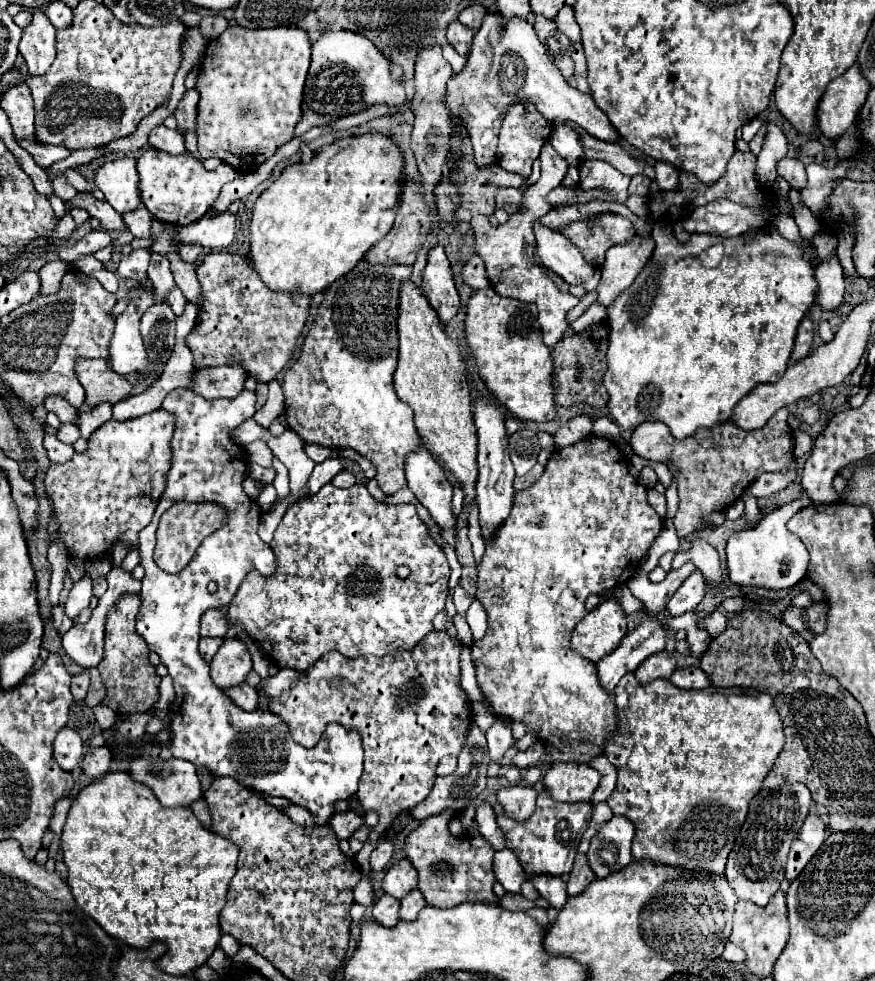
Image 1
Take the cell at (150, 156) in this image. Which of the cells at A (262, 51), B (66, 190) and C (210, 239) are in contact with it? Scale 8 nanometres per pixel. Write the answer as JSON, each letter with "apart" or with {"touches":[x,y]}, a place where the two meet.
{"A":{"touches":[231,167]},"B":"apart","C":{"touches":[191,223]}}

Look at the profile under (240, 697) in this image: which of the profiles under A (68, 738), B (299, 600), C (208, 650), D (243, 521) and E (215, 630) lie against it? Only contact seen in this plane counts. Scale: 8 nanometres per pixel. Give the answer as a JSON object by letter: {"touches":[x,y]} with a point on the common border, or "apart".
{"A":"apart","B":"apart","C":"apart","D":{"touches":[238,705]},"E":"apart"}

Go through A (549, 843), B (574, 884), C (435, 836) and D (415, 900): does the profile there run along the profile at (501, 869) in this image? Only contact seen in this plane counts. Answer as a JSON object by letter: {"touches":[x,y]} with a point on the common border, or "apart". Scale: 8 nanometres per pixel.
{"A":{"touches":[518,860]},"B":"apart","C":{"touches":[491,867]},"D":"apart"}

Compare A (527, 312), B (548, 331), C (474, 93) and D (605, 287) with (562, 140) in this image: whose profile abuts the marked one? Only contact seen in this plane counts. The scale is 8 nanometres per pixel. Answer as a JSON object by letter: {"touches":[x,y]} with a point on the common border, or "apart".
{"A":"apart","B":{"touches":[558,153]},"C":{"touches":[569,123]},"D":"apart"}

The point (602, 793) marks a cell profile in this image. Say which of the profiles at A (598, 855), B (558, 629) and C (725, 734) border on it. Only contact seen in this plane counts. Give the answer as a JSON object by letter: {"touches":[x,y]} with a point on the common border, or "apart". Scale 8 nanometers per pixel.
{"A":"apart","B":{"touches":[595,757]},"C":{"touches":[616,774]}}

